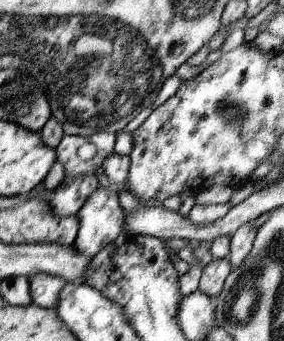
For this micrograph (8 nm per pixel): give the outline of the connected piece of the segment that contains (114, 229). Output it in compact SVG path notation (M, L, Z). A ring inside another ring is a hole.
M99 188L87 198L79 210L80 230L75 242L75 250L93 258L109 242L113 242L125 232L124 208L119 204L117 191L112 188Z

